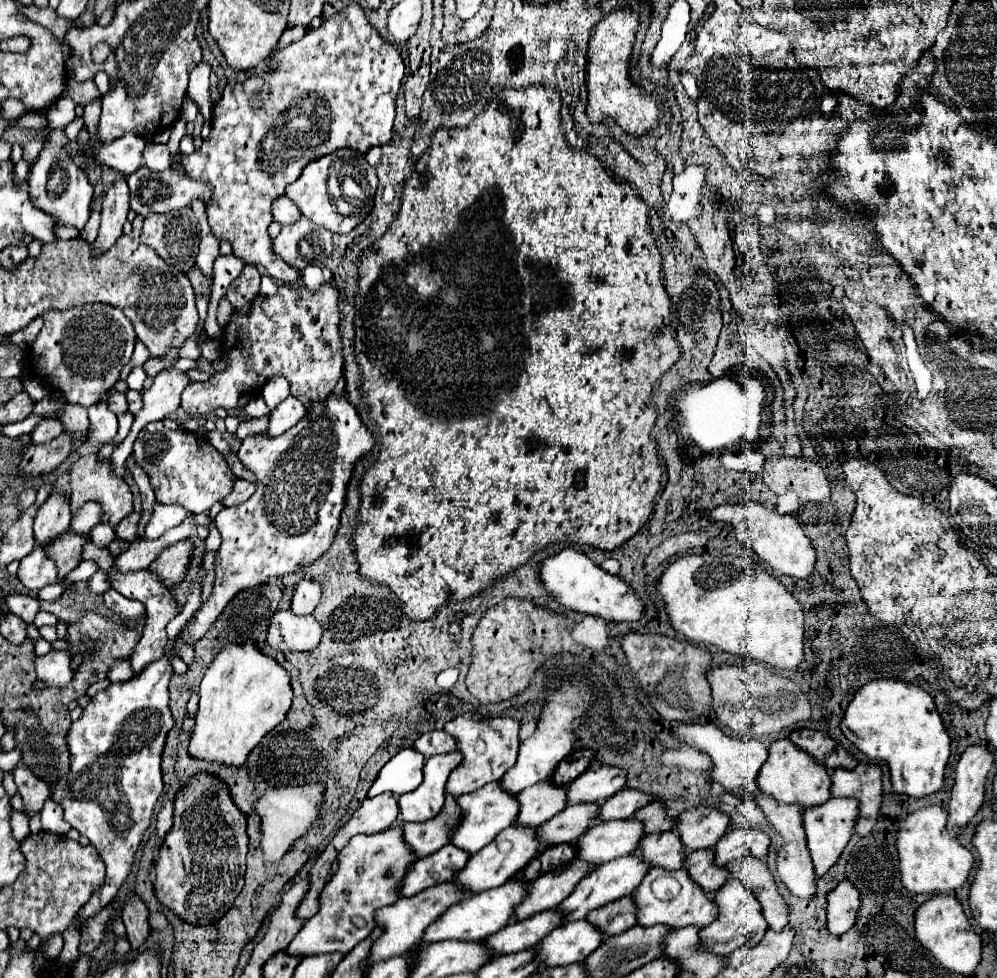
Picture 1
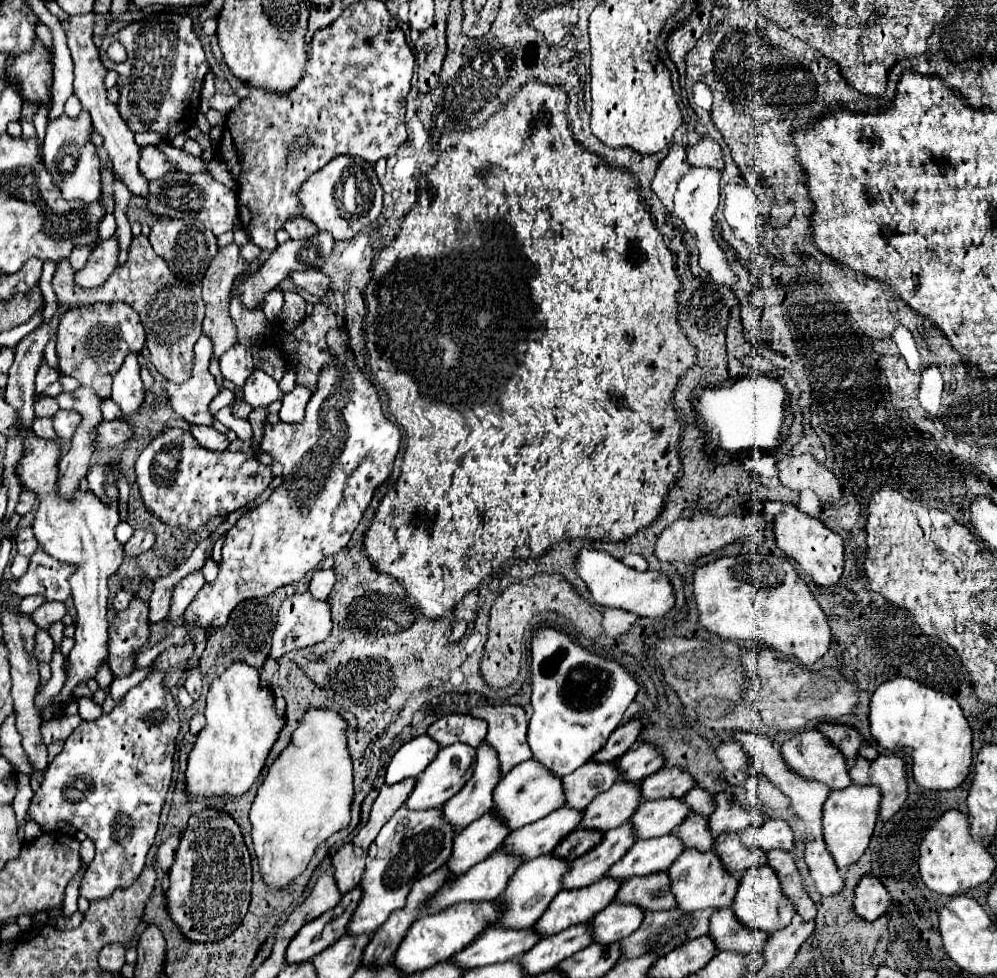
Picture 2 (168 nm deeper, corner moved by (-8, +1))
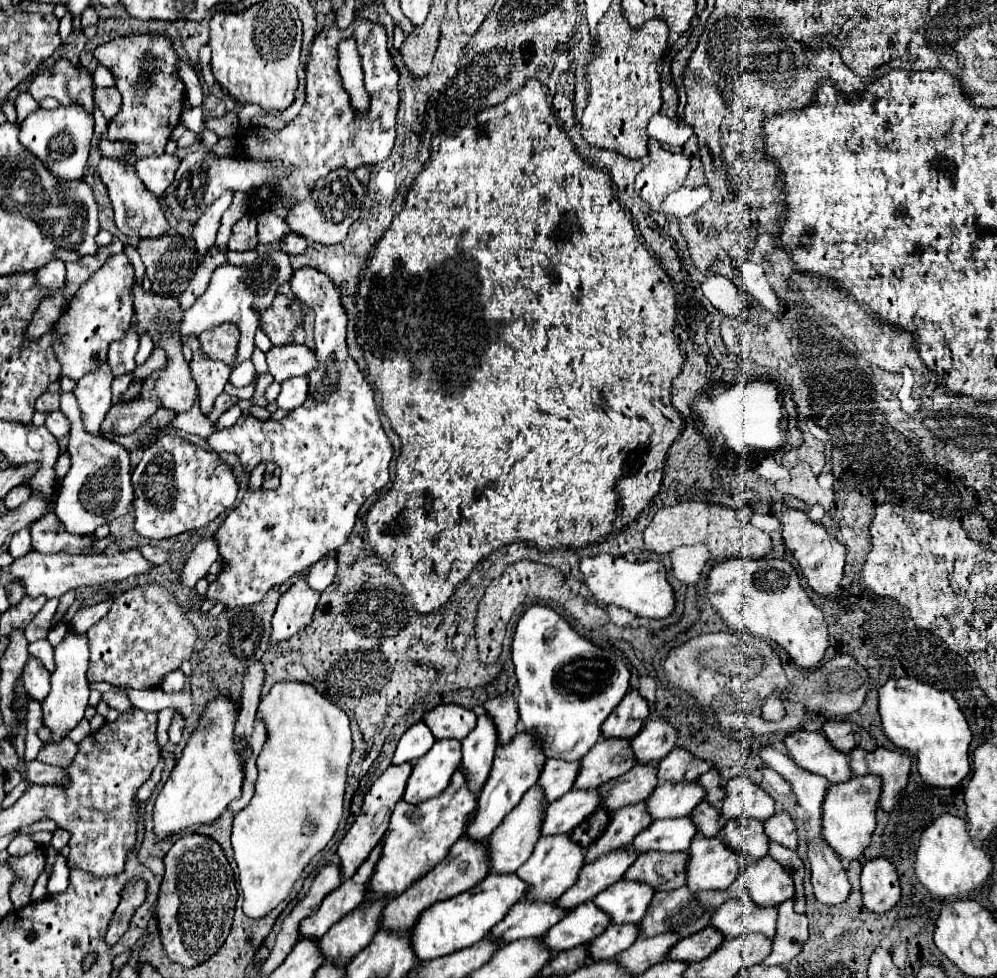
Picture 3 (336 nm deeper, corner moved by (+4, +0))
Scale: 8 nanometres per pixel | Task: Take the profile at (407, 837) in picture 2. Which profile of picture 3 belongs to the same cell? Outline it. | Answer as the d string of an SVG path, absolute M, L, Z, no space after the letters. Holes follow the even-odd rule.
M455 772L447 792L443 796L425 800L423 804L407 804L399 802L391 814L391 822L387 832L381 838L381 856L375 864L375 872L367 886L367 896L363 904L393 900L401 896L415 880L423 878L435 864L439 864L449 848L459 840L459 832L463 832L463 824L467 824L467 816L475 812L477 796L467 792L467 784L463 784L463 774Z

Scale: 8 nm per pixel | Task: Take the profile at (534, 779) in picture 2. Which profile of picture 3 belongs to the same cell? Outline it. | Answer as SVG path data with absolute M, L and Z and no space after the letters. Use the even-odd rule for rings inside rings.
M545 760L537 786L543 790L543 798L547 804L561 798L565 792L573 788L573 780L579 772L579 764L563 764L563 760Z

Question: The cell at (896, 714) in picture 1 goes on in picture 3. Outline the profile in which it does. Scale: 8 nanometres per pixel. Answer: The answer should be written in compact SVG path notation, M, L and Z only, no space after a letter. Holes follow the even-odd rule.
M911 678L887 680L879 690L879 716L883 734L901 750L915 754L917 772L929 786L947 782L947 788L959 786L969 774L969 742L971 730L949 692L921 684Z

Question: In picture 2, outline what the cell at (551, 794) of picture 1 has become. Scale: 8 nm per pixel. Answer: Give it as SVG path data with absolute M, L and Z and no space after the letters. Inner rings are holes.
M587 761L583 767L563 777L563 789L567 797L567 807L583 811L599 793L607 791L615 781L619 781L621 771L613 763Z

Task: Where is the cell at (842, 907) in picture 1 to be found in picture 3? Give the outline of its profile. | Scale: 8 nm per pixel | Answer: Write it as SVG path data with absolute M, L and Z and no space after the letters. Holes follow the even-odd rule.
M875 858L863 866L861 898L863 908L869 912L887 912L899 902L899 882L887 860Z

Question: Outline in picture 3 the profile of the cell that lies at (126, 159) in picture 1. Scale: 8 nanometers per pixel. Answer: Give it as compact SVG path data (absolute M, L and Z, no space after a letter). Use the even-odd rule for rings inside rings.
M163 154L163 156L139 158L133 164L133 168L135 168L137 176L141 178L141 182L145 184L145 188L161 198L163 192L167 190L167 184L171 184L179 164L181 164L179 156Z

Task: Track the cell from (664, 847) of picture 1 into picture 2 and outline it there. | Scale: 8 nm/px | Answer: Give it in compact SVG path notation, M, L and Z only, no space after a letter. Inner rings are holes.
M691 813L673 833L681 837L685 847L697 847L699 851L713 849L715 837L707 827L707 817L701 813Z

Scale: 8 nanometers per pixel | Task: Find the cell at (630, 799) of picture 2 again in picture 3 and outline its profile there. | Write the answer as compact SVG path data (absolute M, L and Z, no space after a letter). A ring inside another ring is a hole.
M635 764L629 772L625 772L619 778L613 778L605 782L599 788L601 796L601 808L605 808L609 814L637 802L645 802L647 796L657 786L653 764Z

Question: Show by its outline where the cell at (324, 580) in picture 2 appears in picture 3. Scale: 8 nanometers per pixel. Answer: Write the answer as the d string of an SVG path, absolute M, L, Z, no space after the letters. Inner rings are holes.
M329 558L329 560L319 560L315 566L311 566L309 574L307 574L307 584L311 590L315 592L323 592L331 582L333 582L333 576L335 576L335 558Z

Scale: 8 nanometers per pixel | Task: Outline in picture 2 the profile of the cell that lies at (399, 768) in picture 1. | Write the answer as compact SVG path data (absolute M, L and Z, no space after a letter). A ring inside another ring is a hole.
M419 735L407 741L387 767L387 783L397 783L407 777L419 777L439 753L439 745L429 735Z

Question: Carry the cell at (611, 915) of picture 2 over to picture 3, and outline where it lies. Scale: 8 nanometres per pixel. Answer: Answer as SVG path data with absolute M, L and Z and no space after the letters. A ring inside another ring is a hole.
M619 880L593 902L611 918L611 924L637 924L653 898L653 888L643 882Z

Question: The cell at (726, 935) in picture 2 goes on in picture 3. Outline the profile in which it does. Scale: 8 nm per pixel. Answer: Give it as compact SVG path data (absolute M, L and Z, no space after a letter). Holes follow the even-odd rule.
M741 896L739 900L727 900L713 916L711 926L725 938L737 938L743 934L763 934L773 938L777 922L777 908L755 908L751 900Z

